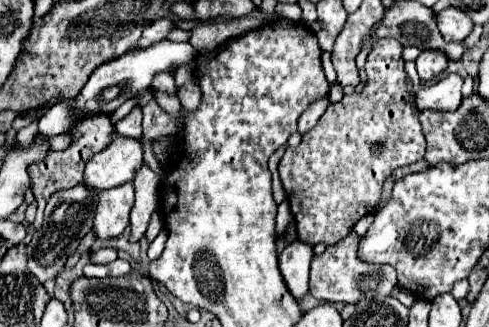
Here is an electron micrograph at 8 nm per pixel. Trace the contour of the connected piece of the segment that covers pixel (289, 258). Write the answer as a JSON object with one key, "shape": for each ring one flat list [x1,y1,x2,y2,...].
{"shape":[[302,241,290,243,278,255,278,267,280,267,282,279,286,287,290,289,292,297,296,299,308,293,308,271,310,271,312,255,314,255,312,245,306,245]]}

